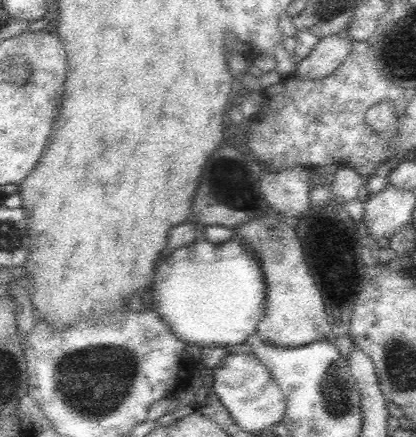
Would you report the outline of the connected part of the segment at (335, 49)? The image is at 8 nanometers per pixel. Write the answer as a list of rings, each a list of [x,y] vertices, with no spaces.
[[[340,35],[327,36],[314,45],[313,50],[302,58],[296,59],[294,75],[310,80],[330,76],[344,62],[352,50],[352,41]]]

